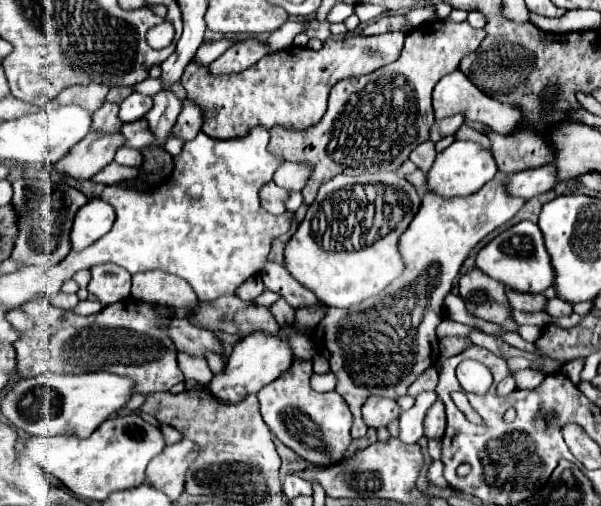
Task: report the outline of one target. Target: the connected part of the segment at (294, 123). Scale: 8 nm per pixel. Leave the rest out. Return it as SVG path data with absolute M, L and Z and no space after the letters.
M386 32L380 36L352 34L342 40L328 38L318 52L290 46L288 50L264 56L240 74L224 76L212 76L206 66L190 62L182 74L182 86L186 88L188 98L198 102L204 118L202 132L210 138L238 138L260 124L268 130L274 126L304 130L320 122L326 112L330 88L338 80L370 74L398 60L402 44L402 32Z

